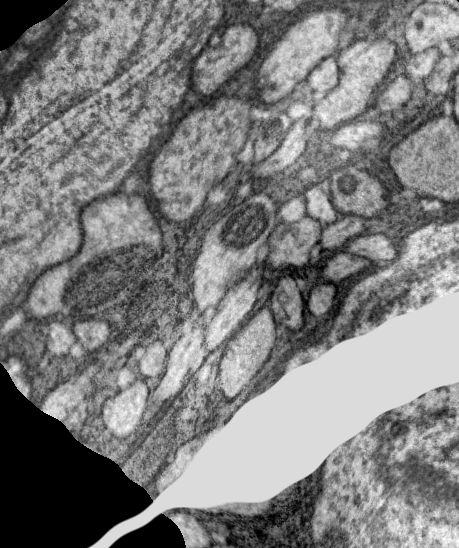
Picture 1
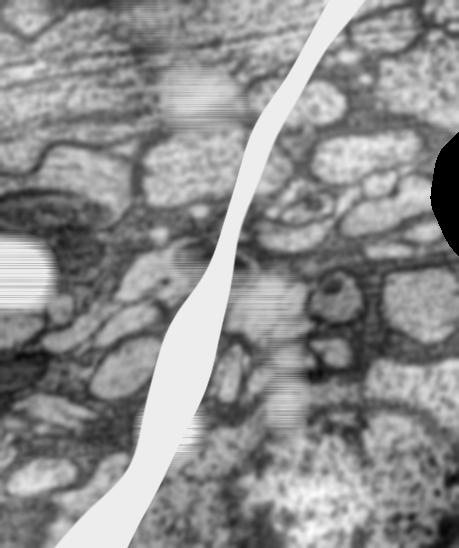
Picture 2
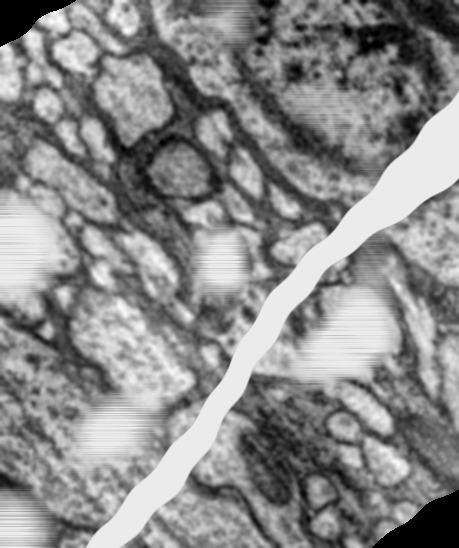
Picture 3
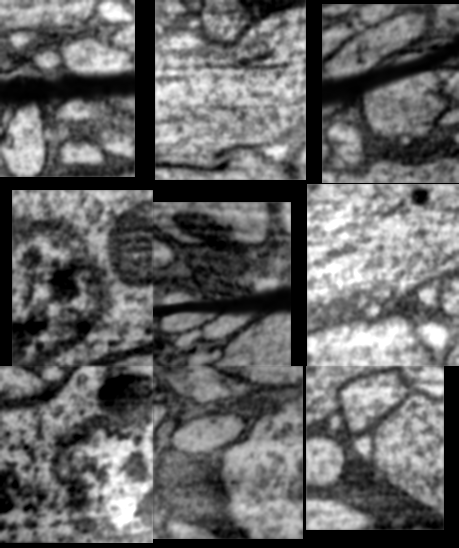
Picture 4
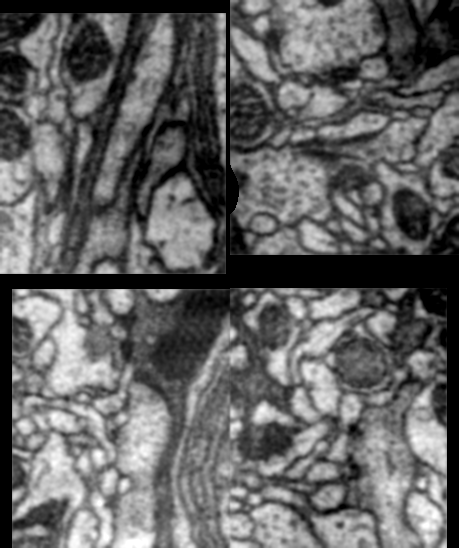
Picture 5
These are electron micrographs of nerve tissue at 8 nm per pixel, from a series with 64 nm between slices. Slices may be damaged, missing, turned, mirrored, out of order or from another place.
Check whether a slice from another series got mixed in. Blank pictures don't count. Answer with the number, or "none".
5

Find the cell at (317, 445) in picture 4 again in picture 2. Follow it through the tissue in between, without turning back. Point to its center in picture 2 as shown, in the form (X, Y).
(323, 102)

